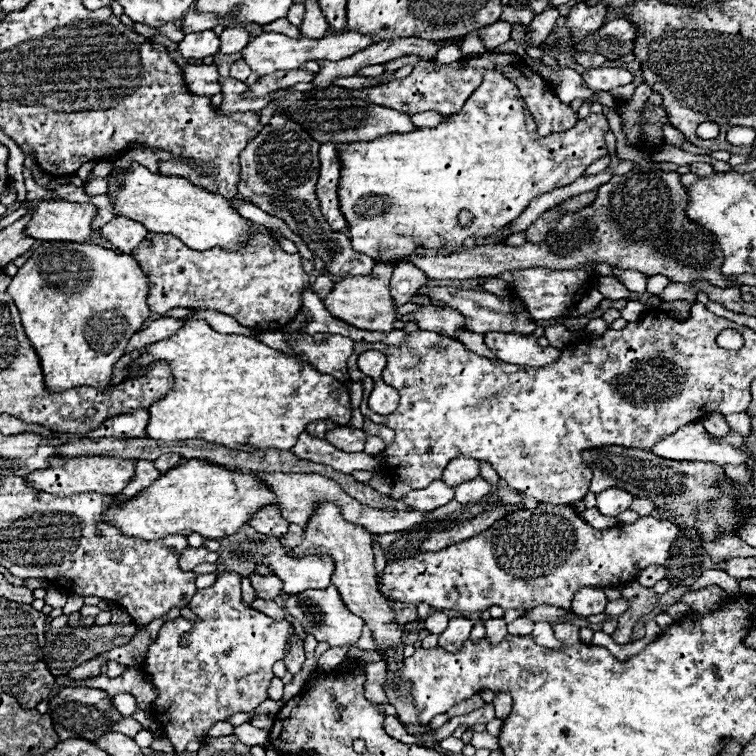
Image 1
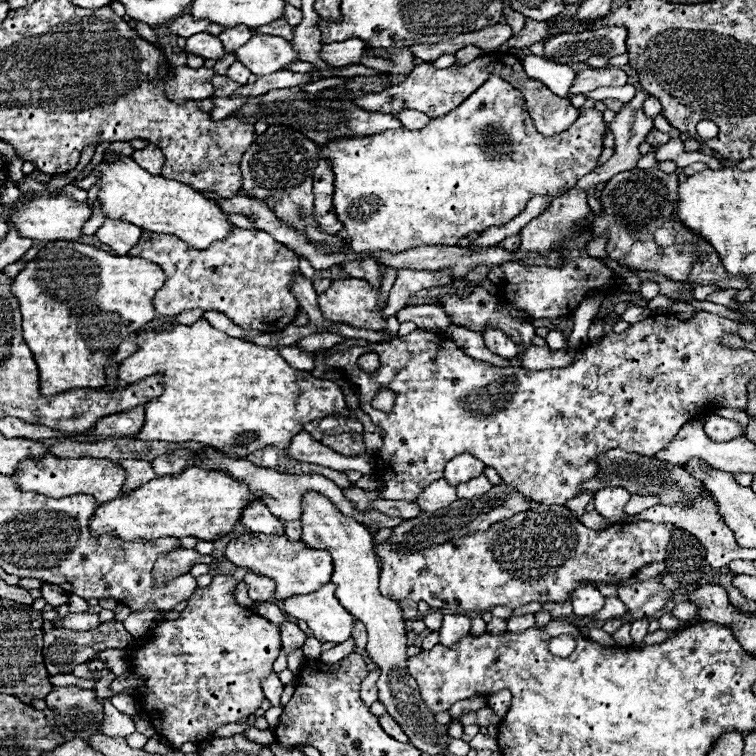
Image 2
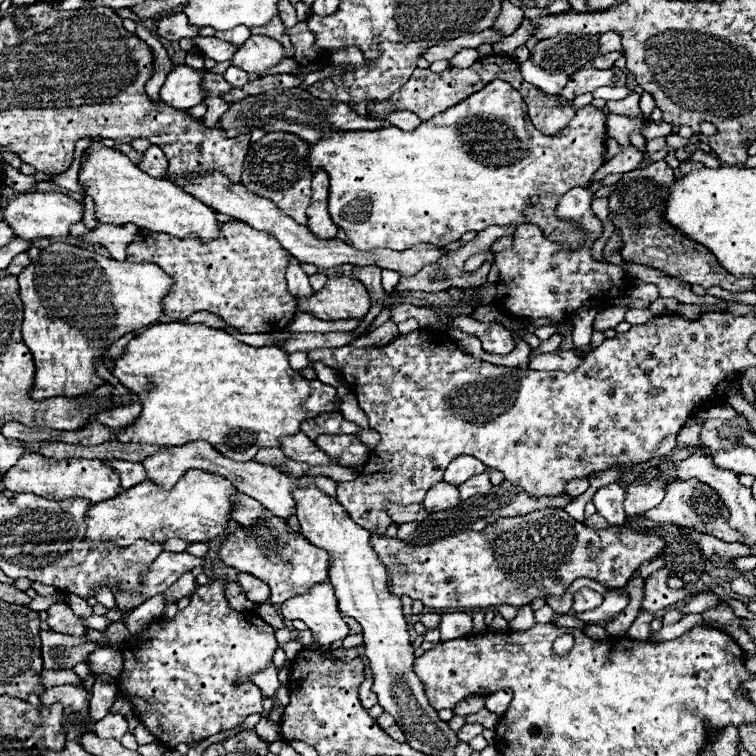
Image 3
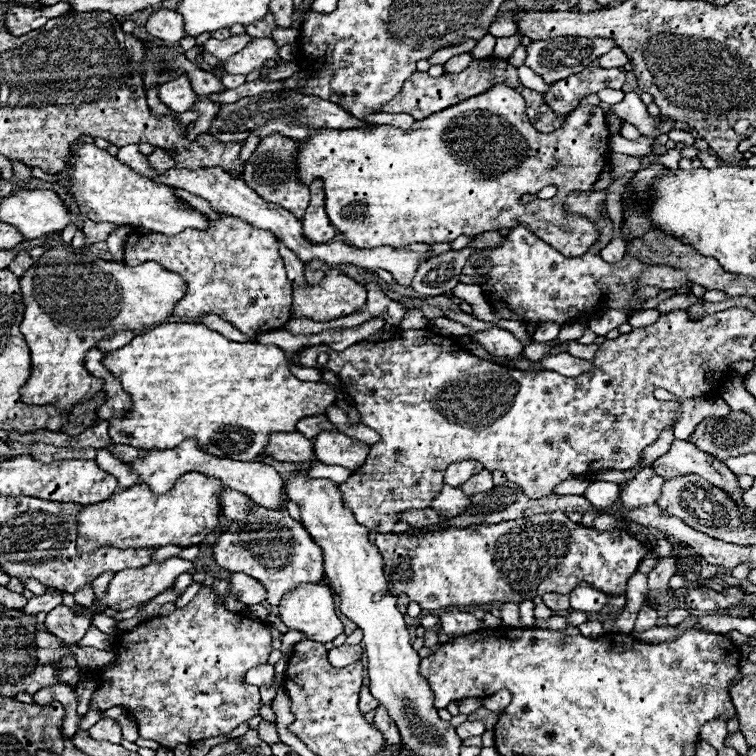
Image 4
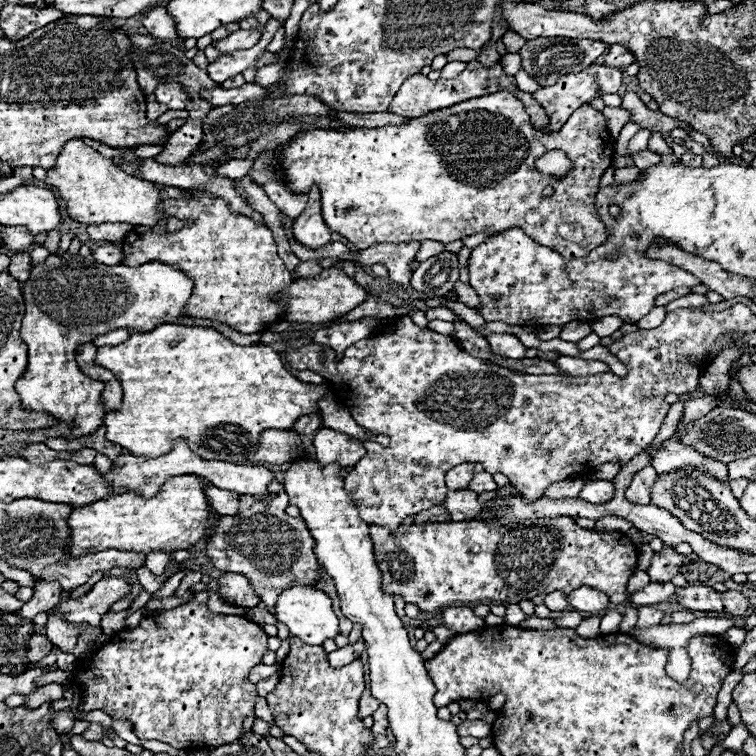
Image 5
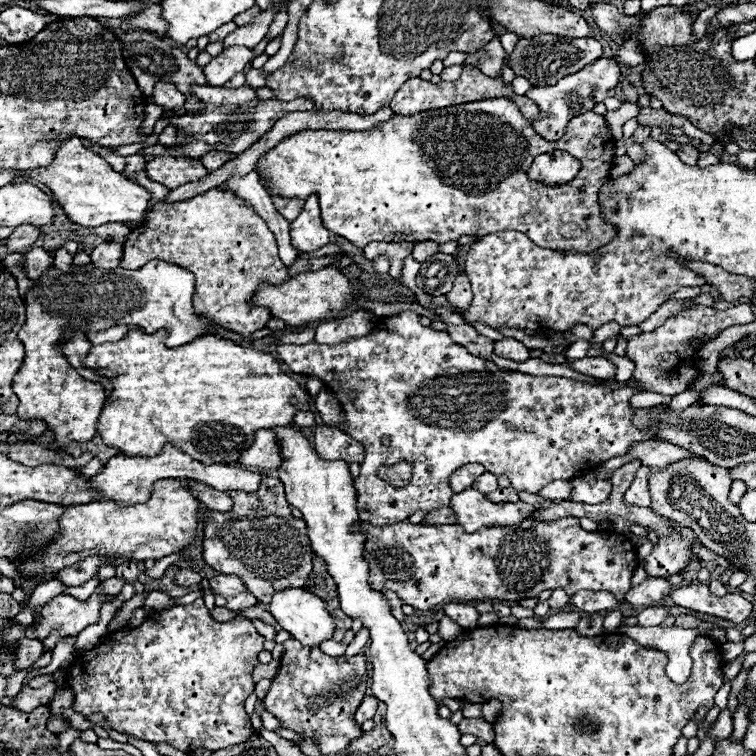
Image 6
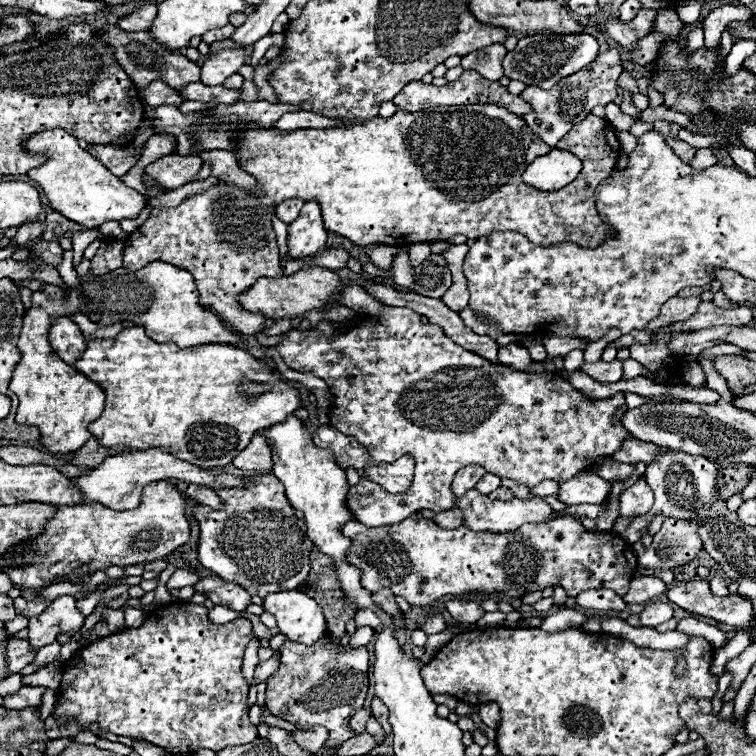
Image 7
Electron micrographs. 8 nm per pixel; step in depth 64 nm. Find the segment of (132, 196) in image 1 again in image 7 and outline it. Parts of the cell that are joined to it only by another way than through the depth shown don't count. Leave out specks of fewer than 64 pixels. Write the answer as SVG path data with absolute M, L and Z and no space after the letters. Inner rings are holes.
M56 128L56 130L40 132L25 143L26 150L30 154L48 156L48 162L28 170L28 176L42 186L52 208L56 208L68 220L78 222L92 230L110 220L116 220L116 222L132 220L144 208L146 196L134 188L128 188L98 158L90 156L84 148L80 148L78 140L72 134Z

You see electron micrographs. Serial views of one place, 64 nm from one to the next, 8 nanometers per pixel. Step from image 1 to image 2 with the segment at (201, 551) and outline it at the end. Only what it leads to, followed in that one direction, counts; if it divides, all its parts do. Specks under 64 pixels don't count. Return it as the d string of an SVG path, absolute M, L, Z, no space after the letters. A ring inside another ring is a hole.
M180 548L172 554L166 554L160 562L156 562L156 582L164 584L174 574L186 574L194 564L212 564L212 556L198 554L196 550Z

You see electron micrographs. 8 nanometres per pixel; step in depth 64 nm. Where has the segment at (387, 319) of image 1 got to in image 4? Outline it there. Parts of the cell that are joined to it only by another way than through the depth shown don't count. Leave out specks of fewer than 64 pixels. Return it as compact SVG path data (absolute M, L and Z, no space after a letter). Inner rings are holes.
M330 270L318 286L294 290L292 318L312 318L316 322L336 320L366 304L366 288L344 274Z

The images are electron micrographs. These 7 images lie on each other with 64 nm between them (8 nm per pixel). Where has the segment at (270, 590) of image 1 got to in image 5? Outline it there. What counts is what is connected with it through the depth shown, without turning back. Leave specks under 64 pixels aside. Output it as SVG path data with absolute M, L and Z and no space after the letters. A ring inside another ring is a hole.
M228 572L220 578L218 594L220 594L220 598L224 598L226 604L244 606L244 608L252 608L262 602L260 596L254 592L252 584L248 582L248 578L242 574L232 574L232 572Z

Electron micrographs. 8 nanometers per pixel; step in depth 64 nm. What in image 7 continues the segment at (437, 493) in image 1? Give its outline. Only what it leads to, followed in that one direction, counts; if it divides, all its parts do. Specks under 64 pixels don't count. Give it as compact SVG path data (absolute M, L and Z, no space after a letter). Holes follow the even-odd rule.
M476 488L468 490L464 496L456 498L454 502L462 514L464 514L464 526L472 532L480 532L480 530L492 530L492 532L508 532L508 530L516 530L526 522L548 522L552 518L552 506L544 502L544 498L536 496L534 500L490 500L486 494L480 494Z

